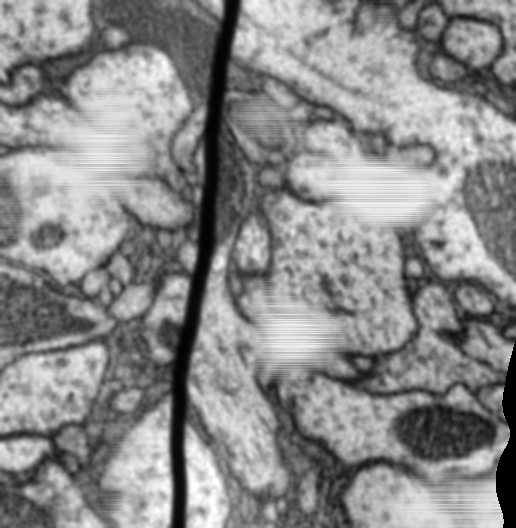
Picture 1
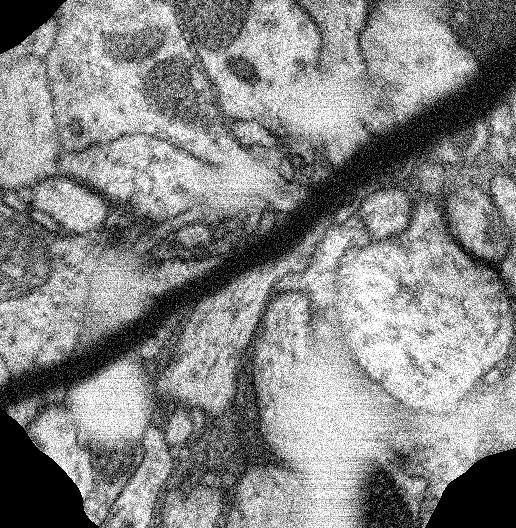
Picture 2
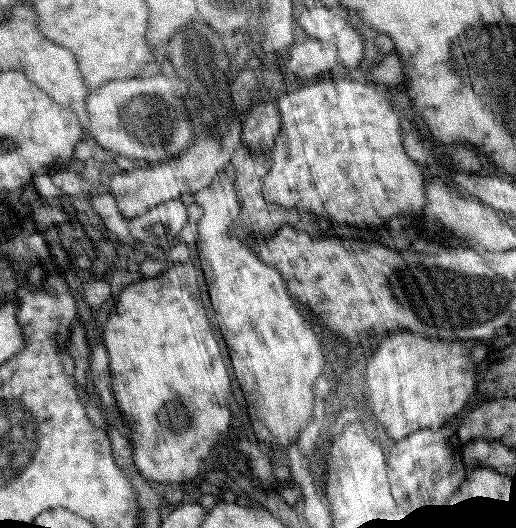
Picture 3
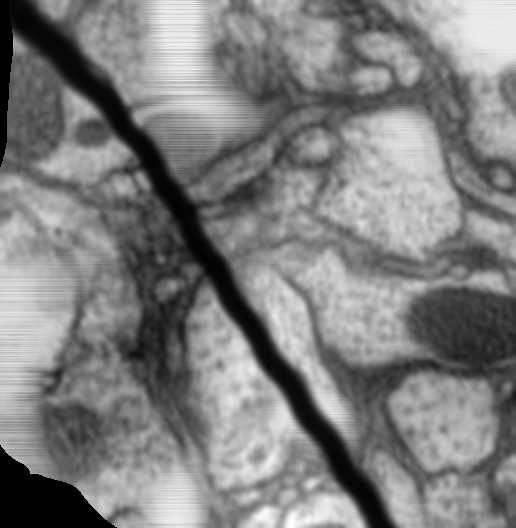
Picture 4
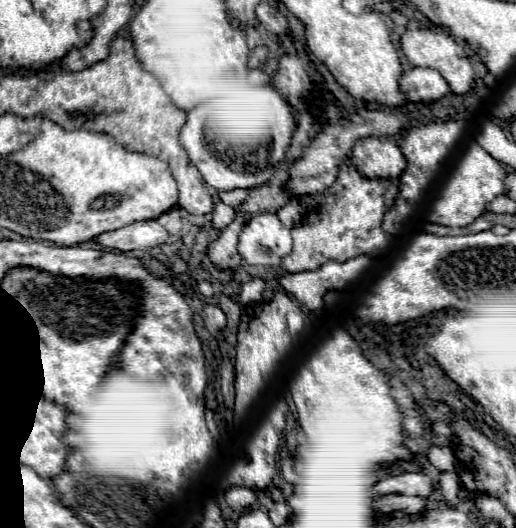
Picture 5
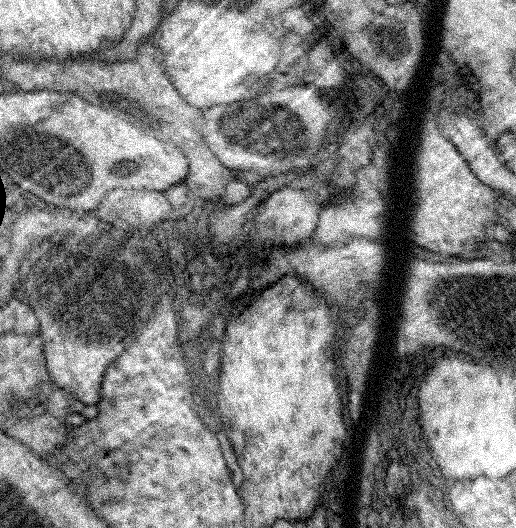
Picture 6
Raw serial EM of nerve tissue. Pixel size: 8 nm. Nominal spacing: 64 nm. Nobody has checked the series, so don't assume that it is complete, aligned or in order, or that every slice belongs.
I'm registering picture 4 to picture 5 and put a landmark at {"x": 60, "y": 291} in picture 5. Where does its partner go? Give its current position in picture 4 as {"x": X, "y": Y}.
{"x": 37, "y": 249}

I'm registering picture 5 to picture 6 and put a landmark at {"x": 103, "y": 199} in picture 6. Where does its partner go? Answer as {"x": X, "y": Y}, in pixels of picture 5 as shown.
{"x": 86, "y": 233}

